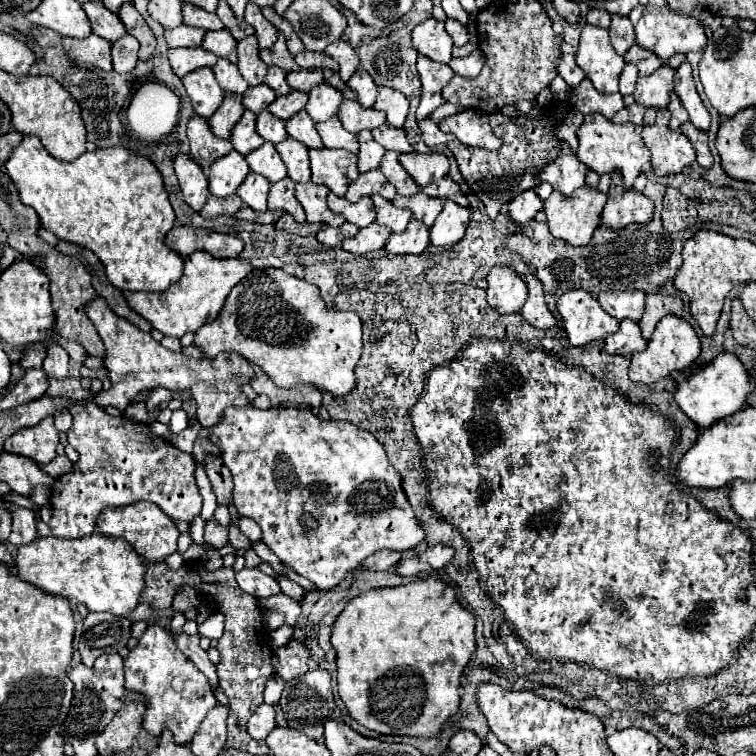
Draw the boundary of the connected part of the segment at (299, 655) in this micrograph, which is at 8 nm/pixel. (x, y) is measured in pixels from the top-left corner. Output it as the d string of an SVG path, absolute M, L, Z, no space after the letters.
M291 638L289 644L273 650L273 670L285 682L305 674L309 670L309 652L297 638Z

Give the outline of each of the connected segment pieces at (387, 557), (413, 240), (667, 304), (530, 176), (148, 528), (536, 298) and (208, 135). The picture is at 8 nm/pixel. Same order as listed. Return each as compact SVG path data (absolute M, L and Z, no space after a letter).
M379 550L375 554L371 554L363 566L369 570L395 570L395 566L399 564L399 560L403 558L403 552L395 552L395 550Z
M411 218L409 226L399 232L391 234L385 248L395 254L421 254L429 246L429 228L423 226L417 218Z
M649 294L647 302L645 302L645 312L643 318L639 320L639 326L643 330L643 338L649 340L657 322L665 316L665 314L677 314L681 316L683 310L683 302L679 296L671 296L671 294Z
M553 104L547 106L547 116L543 120L539 120L539 122L527 120L523 128L519 128L515 124L507 124L507 122L497 126L497 136L503 140L503 146L497 152L469 148L469 146L461 144L459 140L453 140L447 144L447 148L453 152L453 156L459 164L463 178L485 204L489 218L495 218L501 212L501 206L509 204L517 194L533 188L537 184L535 170L539 170L539 166L543 166L543 162L547 162L547 158L555 158L555 154L559 154L561 142L553 136L553 128L557 124L561 124L561 118L559 120L555 118L555 110L551 106Z
M135 502L131 506L123 508L107 508L101 512L97 518L97 530L105 536L121 538L133 546L133 550L145 560L145 562L155 562L163 560L167 554L177 550L177 536L179 530L175 528L173 520L167 518L155 504L151 502Z
M529 274L529 276L525 276L525 282L529 286L529 298L521 308L521 316L529 324L533 324L535 328L543 328L543 330L553 328L557 324L557 320L555 320L555 316L549 312L549 308L545 304L545 294L543 294L541 280L537 276Z
M197 114L187 124L187 136L191 140L191 158L203 170L207 170L217 158L221 158L221 156L225 156L233 150L233 144L229 140L217 138L211 132L209 122L203 116L197 116Z

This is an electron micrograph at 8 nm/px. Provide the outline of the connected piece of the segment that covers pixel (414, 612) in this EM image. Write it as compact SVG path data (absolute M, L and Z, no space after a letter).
M425 578L425 580L417 580L417 582L409 582L409 584L401 584L401 586L391 586L391 588L375 588L369 590L365 594L355 596L353 600L347 602L345 610L337 616L333 630L331 630L331 646L337 652L337 686L339 686L339 696L343 700L343 704L347 706L347 712L353 720L357 720L361 726L375 730L379 734L401 734L401 736L435 736L439 732L439 728L457 712L459 708L459 678L467 666L467 662L471 660L471 654L475 650L475 618L469 610L465 610L459 602L457 596L453 592L453 588L449 588L445 582L437 580L437 578Z

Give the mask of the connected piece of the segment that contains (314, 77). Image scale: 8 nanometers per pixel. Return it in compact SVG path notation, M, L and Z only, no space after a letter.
M299 70L299 72L287 72L287 82L293 90L301 90L301 92L309 92L311 88L319 86L325 82L323 72L317 70Z

